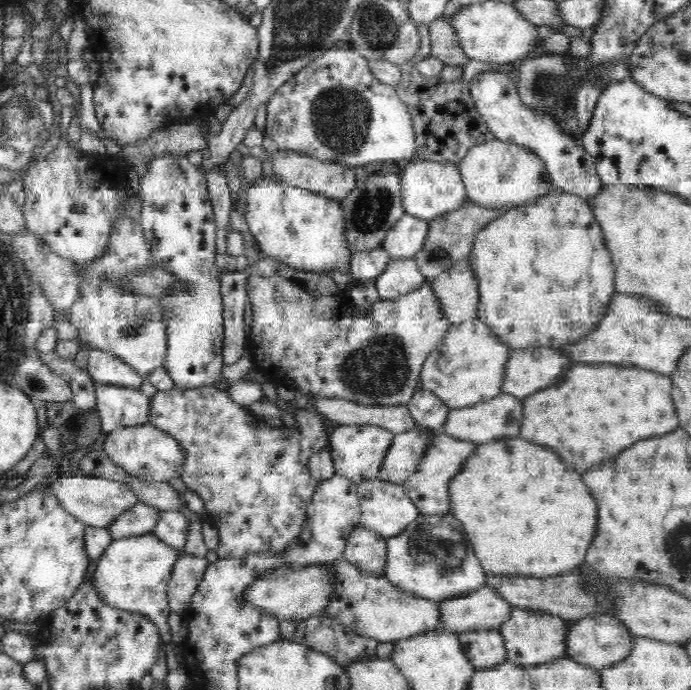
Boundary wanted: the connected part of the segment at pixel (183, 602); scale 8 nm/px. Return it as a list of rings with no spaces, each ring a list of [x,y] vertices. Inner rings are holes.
[[[180,555],[168,583],[167,597],[172,611],[181,614],[189,606],[210,564],[206,557]]]

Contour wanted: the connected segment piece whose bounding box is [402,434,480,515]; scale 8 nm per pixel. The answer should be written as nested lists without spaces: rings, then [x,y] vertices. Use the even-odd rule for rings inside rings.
[[[448,434],[439,436],[434,448],[423,458],[423,463],[420,464],[416,474],[412,473],[410,480],[406,479],[402,484],[406,495],[413,500],[420,515],[450,512],[451,506],[448,502],[452,479],[464,470],[479,446],[480,444],[472,440],[460,440]]]

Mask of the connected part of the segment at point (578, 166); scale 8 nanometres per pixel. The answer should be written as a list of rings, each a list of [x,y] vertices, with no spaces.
[[[486,71],[476,74],[471,80],[471,93],[476,101],[476,108],[496,139],[523,144],[543,157],[556,192],[592,200],[605,190],[606,186],[596,170],[596,157],[588,154],[584,145],[580,146],[570,135],[562,132],[552,114],[525,104],[517,85],[504,73]]]

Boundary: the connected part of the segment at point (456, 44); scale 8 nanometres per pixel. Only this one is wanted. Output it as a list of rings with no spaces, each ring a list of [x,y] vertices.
[[[442,14],[427,24],[431,54],[443,57],[446,65],[466,64],[469,58],[460,44],[458,33],[455,26],[452,26],[451,19]]]

